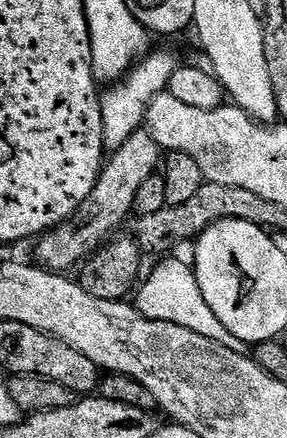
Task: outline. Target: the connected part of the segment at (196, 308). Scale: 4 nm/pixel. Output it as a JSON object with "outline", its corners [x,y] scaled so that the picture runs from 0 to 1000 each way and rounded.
{"outline":[[[610,600],[603,614],[530,616],[519,626],[512,619],[509,632],[484,646],[467,671],[467,696],[495,712],[495,721],[662,749],[662,758],[690,758],[690,767],[718,767],[735,781],[801,795],[801,804],[864,808],[868,783],[829,776],[829,767],[815,767],[787,749],[787,740],[774,740],[774,731],[746,721],[732,694],[718,694],[718,676],[704,676],[704,658],[690,658],[679,614],[627,600]]]}

